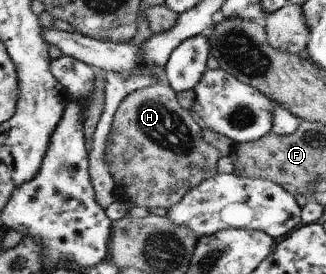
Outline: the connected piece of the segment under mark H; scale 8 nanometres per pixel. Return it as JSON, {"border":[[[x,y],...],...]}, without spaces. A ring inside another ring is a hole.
{"border":[[[163,81],[125,95],[112,117],[103,151],[113,181],[114,199],[123,204],[130,201],[138,207],[172,207],[186,195],[186,191],[192,191],[204,179],[212,179],[217,174],[216,161],[221,155],[216,147],[202,139],[200,131],[202,128],[196,117],[179,104],[176,92]]]}

